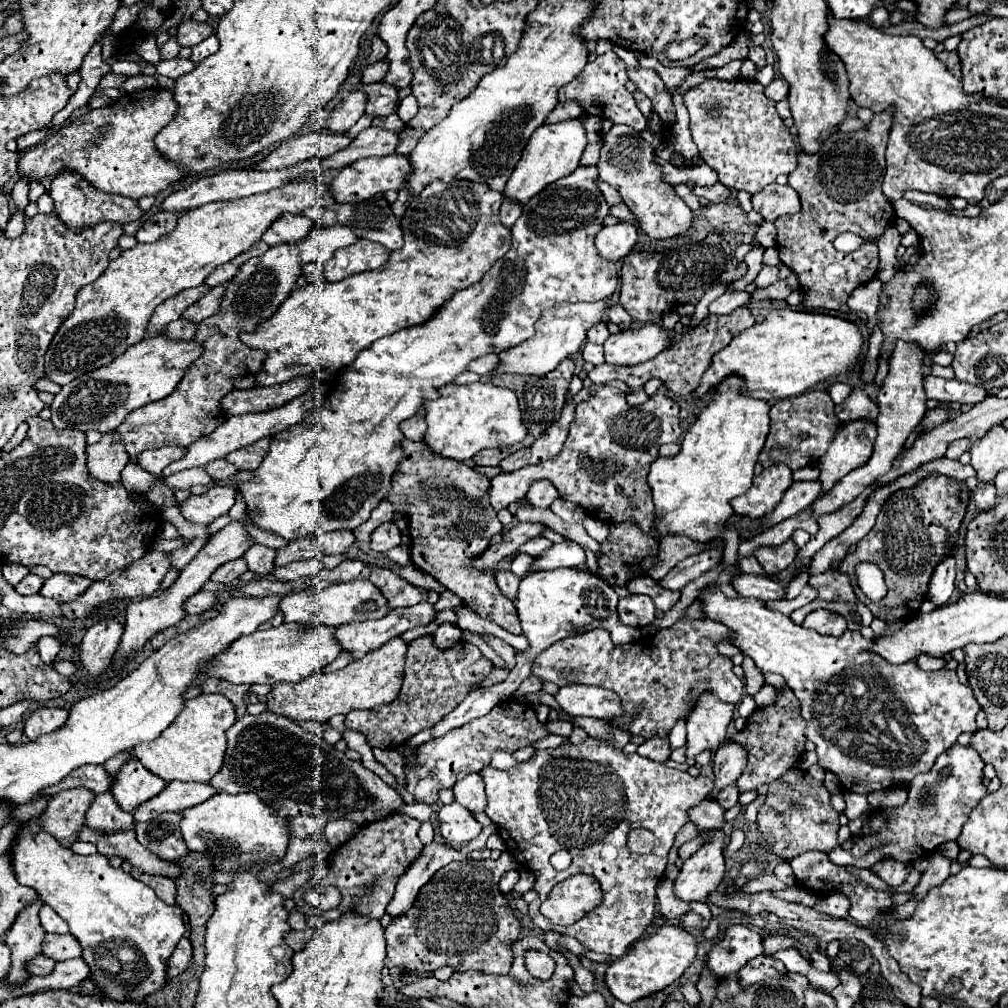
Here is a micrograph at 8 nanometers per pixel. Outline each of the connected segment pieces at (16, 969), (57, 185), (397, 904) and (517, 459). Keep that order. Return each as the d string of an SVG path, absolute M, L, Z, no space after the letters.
M41 901L37 905L29 905L29 909L23 909L17 915L17 921L11 925L11 929L5 935L5 943L11 949L11 971L7 979L21 985L29 977L25 971L25 963L41 953L41 943L45 937L45 929L39 923L39 909L43 907Z
M63 171L63 173L59 173L51 181L49 195L55 201L55 211L57 211L59 219L63 223L67 223L69 227L75 227L75 229L81 229L85 225L95 225L95 223L101 223L101 221L131 223L131 221L137 221L143 215L143 211L139 209L135 199L103 193L103 191L95 189L89 181L85 181L77 171Z
M431 841L429 845L425 845L421 851L421 857L417 857L417 861L413 861L413 865L409 865L409 869L401 875L393 901L389 901L389 905L387 905L387 913L391 917L403 915L413 905L419 889L435 875L437 869L449 865L451 861L467 859L467 856L461 855L457 849L447 847L445 843Z
M569 397L567 405L561 411L559 421L555 421L549 429L545 429L545 433L537 441L533 441L533 445L523 447L523 449L511 453L507 459L503 459L499 463L499 467L503 471L517 471L525 465L537 465L539 461L547 461L549 457L555 457L563 449L563 443L569 435L573 411L575 411L575 401Z

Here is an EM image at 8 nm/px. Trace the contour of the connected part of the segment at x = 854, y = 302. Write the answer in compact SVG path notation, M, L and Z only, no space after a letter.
M873 279L867 285L861 285L853 291L853 295L849 297L849 309L853 311L863 311L869 315L868 330L869 335L872 334L873 329L877 323L875 317L875 309L879 305L879 297L881 297L881 281Z

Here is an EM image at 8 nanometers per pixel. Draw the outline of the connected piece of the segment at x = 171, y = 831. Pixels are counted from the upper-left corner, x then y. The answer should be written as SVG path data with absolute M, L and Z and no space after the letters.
M163 813L161 817L139 823L135 825L137 839L163 861L177 861L189 853L179 831L179 821L179 813Z

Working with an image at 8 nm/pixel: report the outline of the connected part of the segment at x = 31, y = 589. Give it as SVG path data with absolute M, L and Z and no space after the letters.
M29 573L25 579L21 579L21 581L15 585L15 591L17 591L19 595L35 595L35 593L39 593L41 587L43 587L43 579L37 577L37 575L33 575L33 573Z

